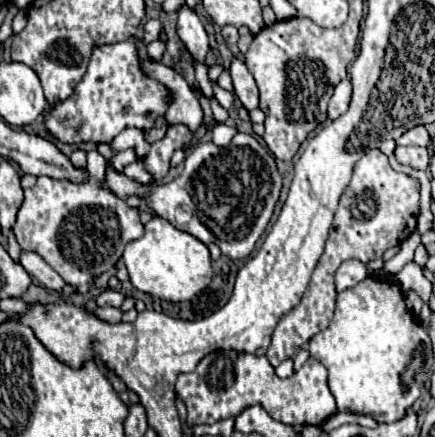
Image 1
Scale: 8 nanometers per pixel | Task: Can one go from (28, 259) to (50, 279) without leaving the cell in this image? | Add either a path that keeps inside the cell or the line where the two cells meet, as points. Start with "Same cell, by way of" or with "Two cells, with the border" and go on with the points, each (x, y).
Same cell, by way of (38, 272)

